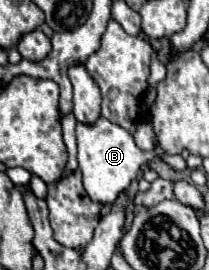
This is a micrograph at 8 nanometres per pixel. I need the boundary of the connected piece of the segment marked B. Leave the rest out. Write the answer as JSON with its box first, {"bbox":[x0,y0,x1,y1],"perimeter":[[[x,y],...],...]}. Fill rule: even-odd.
{"bbox":[76,117,152,205],"perimeter":[[[98,117],[98,121],[94,125],[86,125],[86,123],[76,123],[76,137],[78,137],[78,163],[80,163],[80,171],[84,177],[84,189],[86,193],[94,199],[100,201],[104,205],[110,205],[120,191],[128,189],[130,183],[136,179],[138,169],[142,167],[142,163],[146,163],[148,159],[152,159],[150,153],[142,151],[136,143],[134,137],[128,135],[128,131],[124,131],[120,125],[108,121],[106,117]]]}

